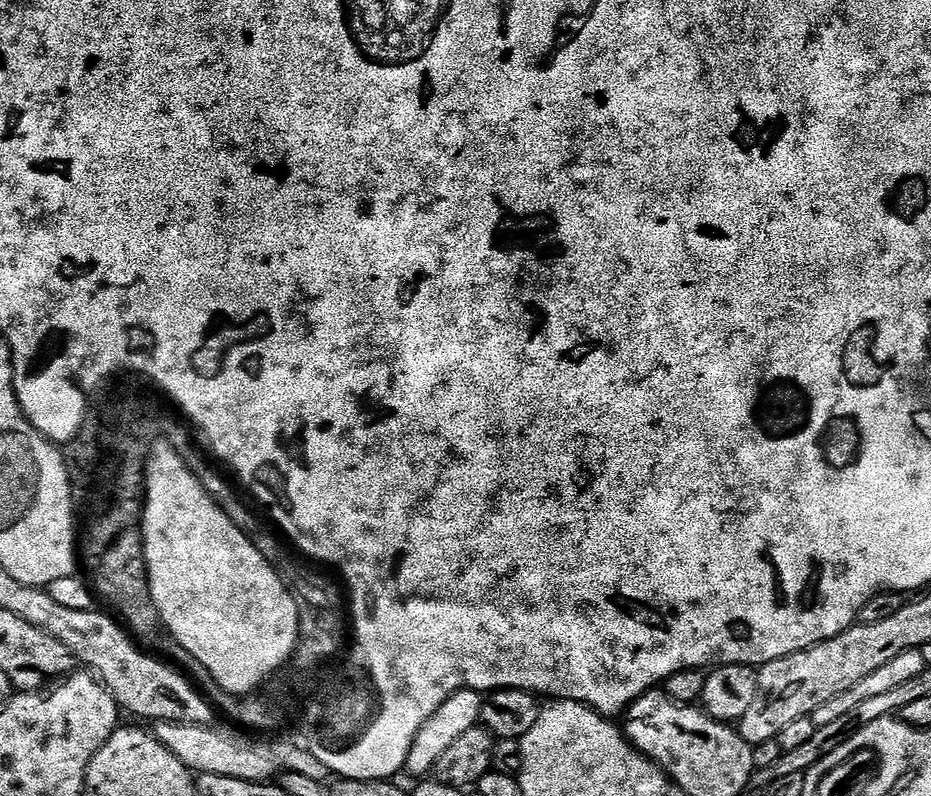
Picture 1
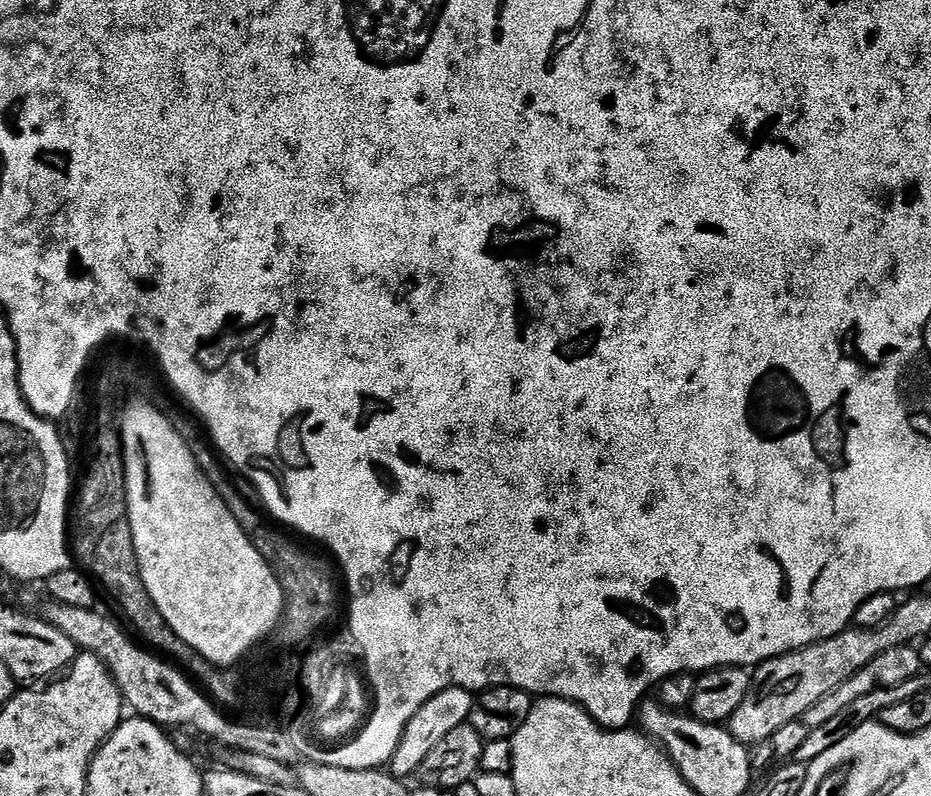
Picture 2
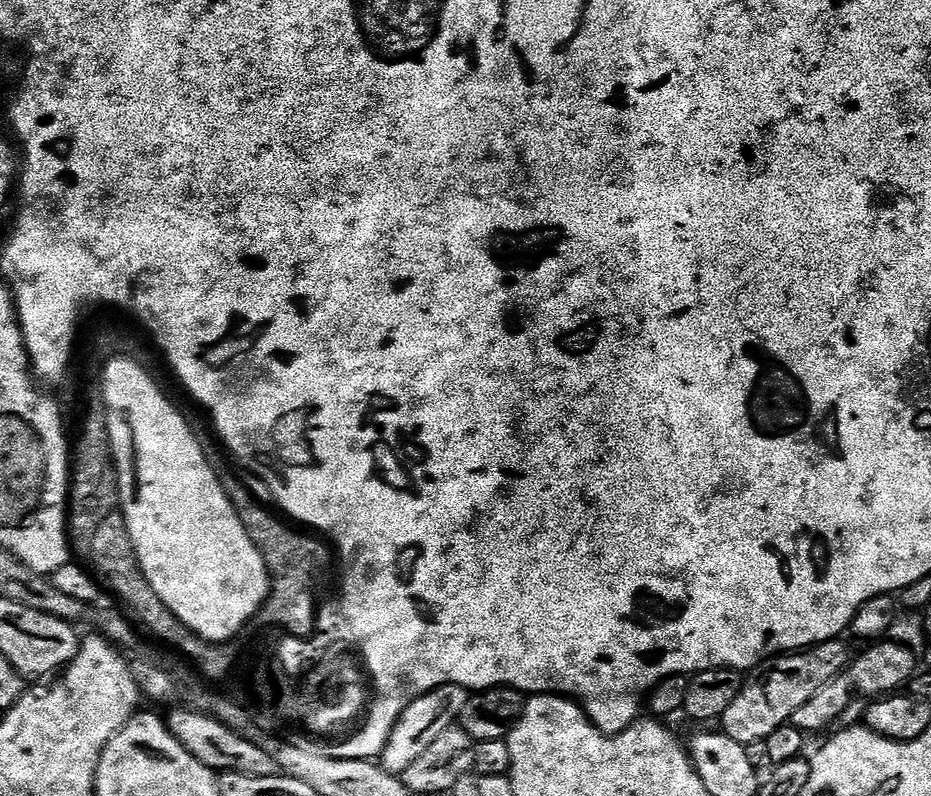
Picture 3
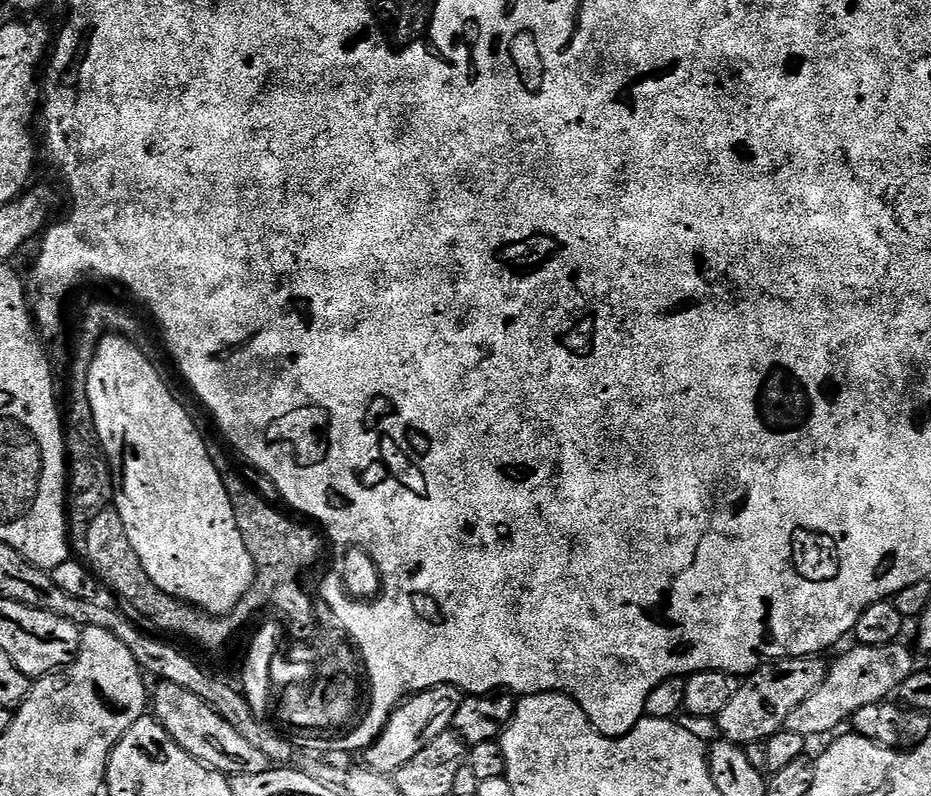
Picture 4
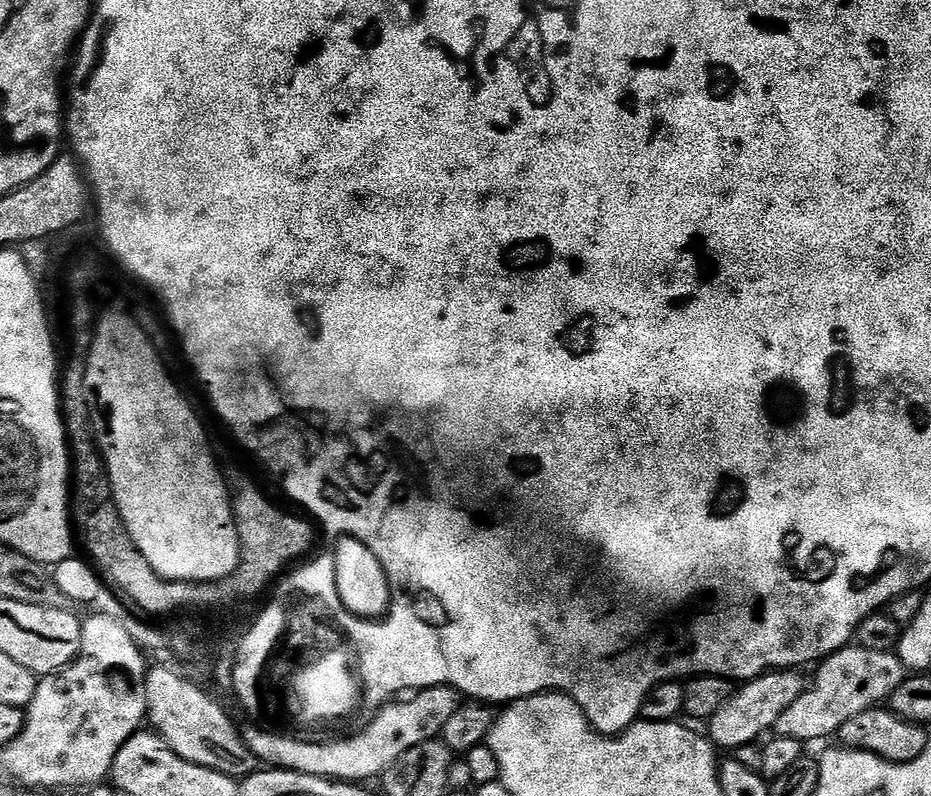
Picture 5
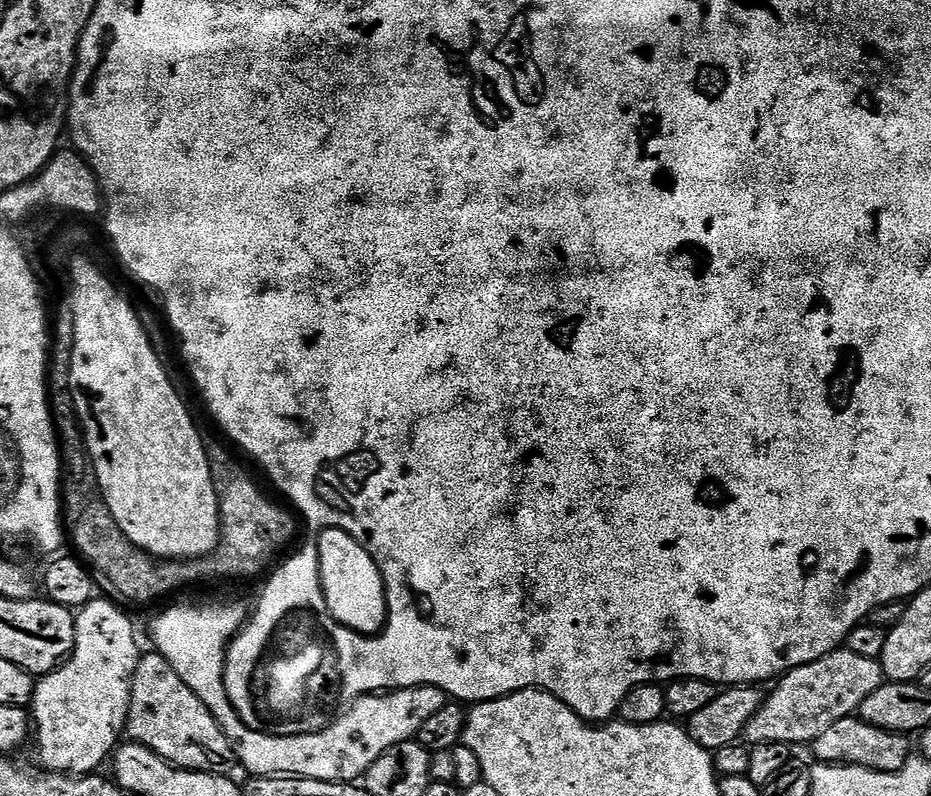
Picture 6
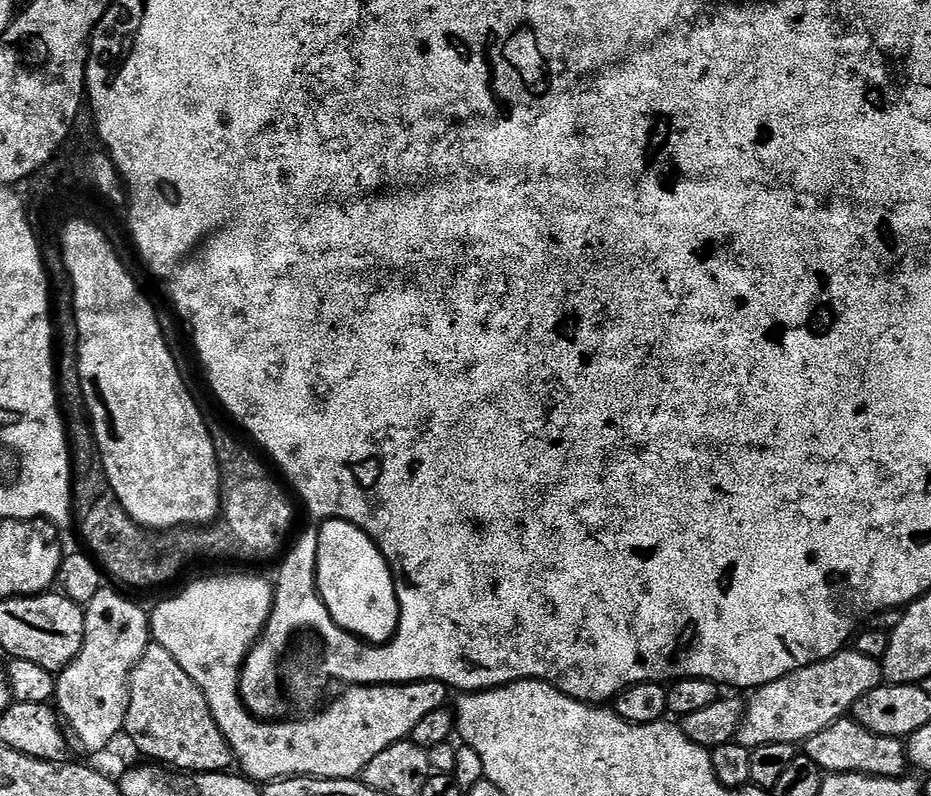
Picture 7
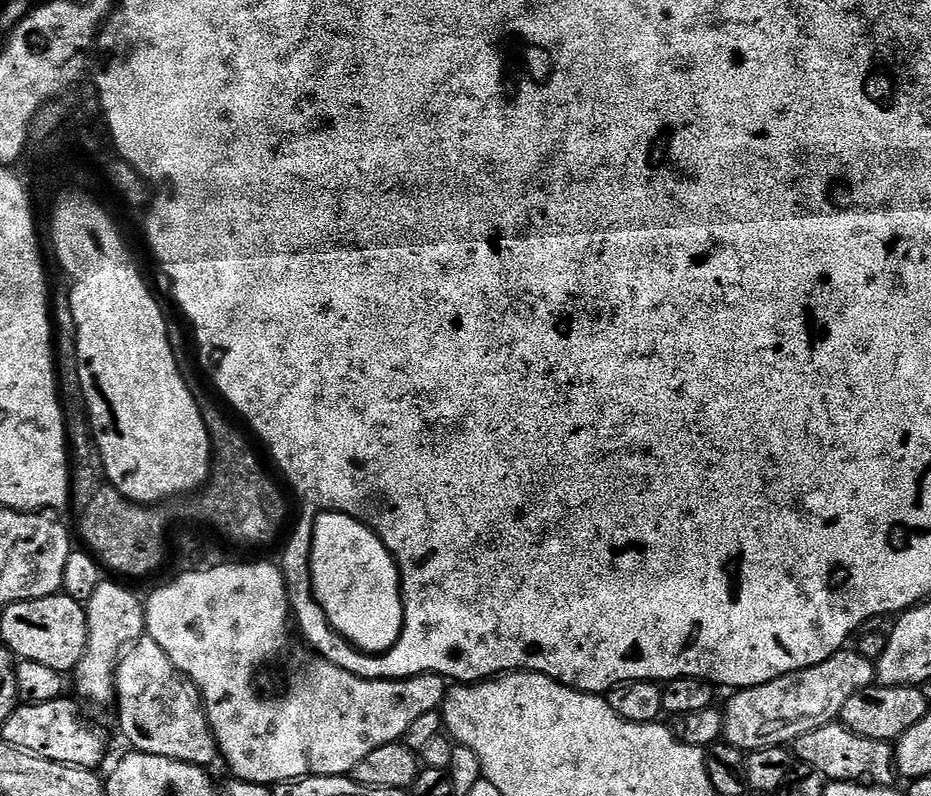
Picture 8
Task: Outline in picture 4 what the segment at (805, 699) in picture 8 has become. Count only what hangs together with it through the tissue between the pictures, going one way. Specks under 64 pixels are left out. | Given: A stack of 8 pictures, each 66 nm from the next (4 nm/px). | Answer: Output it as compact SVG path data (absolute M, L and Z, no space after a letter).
M904 642L866 648L852 646L849 652L844 652L836 661L831 661L826 678L794 714L790 714L786 725L787 731L802 734L805 738L824 736L835 728L840 728L851 721L852 715L862 706L870 706L874 702L888 700L892 695L899 693L902 682L910 678L914 671L912 652Z

